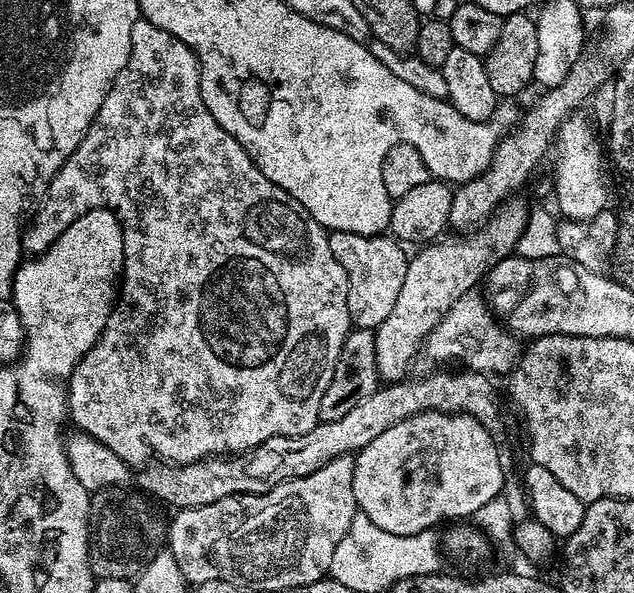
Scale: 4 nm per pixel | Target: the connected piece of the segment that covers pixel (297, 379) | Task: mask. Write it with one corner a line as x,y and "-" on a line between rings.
141,17
136,21
136,25
132,25
130,28
132,29
132,49
129,51
128,65
124,65
124,69
120,69
120,73
112,81
112,85
104,97
104,105
100,105
100,113
96,113
96,117
92,121
92,125
88,129
84,141
80,141
80,145
74,150
72,157
68,157
68,161
64,161
64,165
56,173
56,177
52,180
50,186
46,188
45,196
40,203
42,208
38,212
36,212
37,210
33,212
33,215
35,214
34,220
32,220
32,215
32,218
25,224
22,232
23,252
27,256
37,257
58,240
60,233
64,233
64,229
68,229
68,225
72,225
72,221
76,221
84,213
88,213
92,209
107,207
117,217
122,226
124,257
126,260
122,262
122,270
120,272
120,294
115,302
114,312
108,317
106,328
102,330
102,335
96,341
96,345
92,345
92,349
75,365
74,371
68,376
69,418
72,420
72,423
74,419
75,424
73,426
77,430
83,431
85,435
91,435
96,441
100,441
104,445
108,445
108,449
112,449
112,453
116,453
116,457
120,457
123,461
131,465
146,465
155,457
175,465
199,463
202,459
211,457
237,455
239,451
252,449
272,437
308,433
320,422
318,418
318,414
320,413
320,397
324,397
324,389
328,389
328,381
332,381
332,373
336,369
336,361
340,357
340,345
344,345
344,337
352,329
350,314
348,313
348,289
350,288
348,285
348,273
344,273
344,265
340,265
340,261
336,261
336,257
332,253
332,245
330,244
330,237
326,228
321,227
310,216
308,209
304,209
304,205
300,205
300,201
296,201
284,189
280,189
280,185
268,181
268,177
264,177
264,173
260,173
258,166
250,160
250,154
218,124
216,117
212,117
212,113
208,113
208,105
204,105
204,97
200,89
198,59
194,55
194,50
188,45
184,45
184,41
172,37
172,33
168,33
164,29
152,25
149,21

